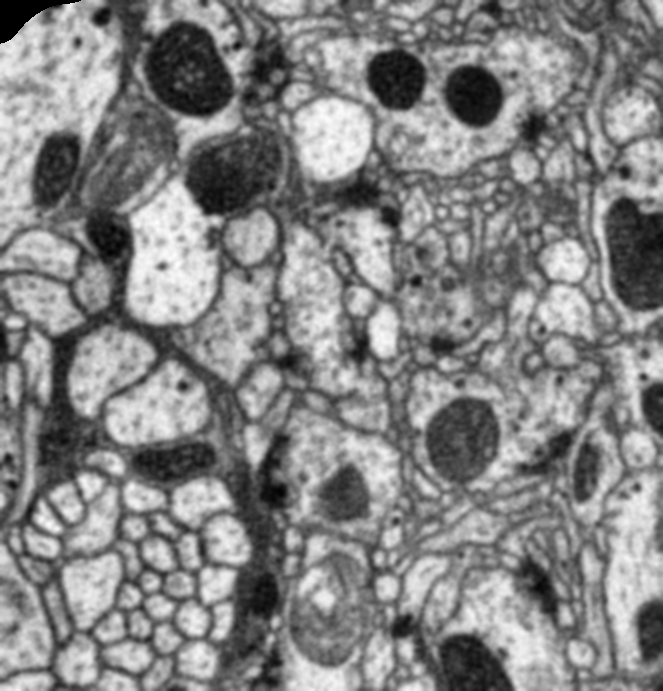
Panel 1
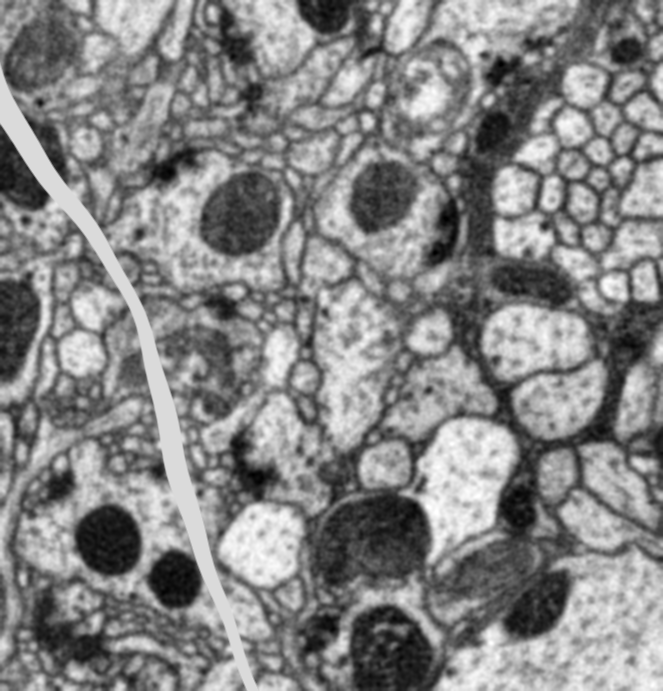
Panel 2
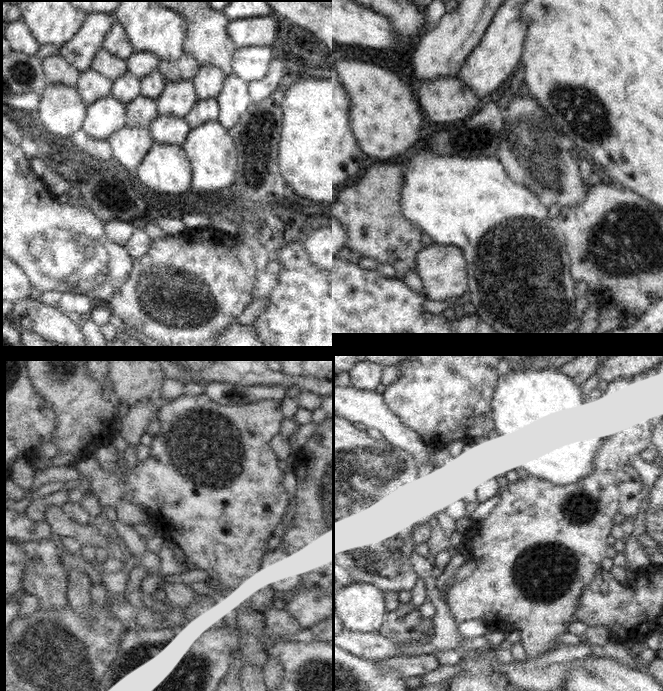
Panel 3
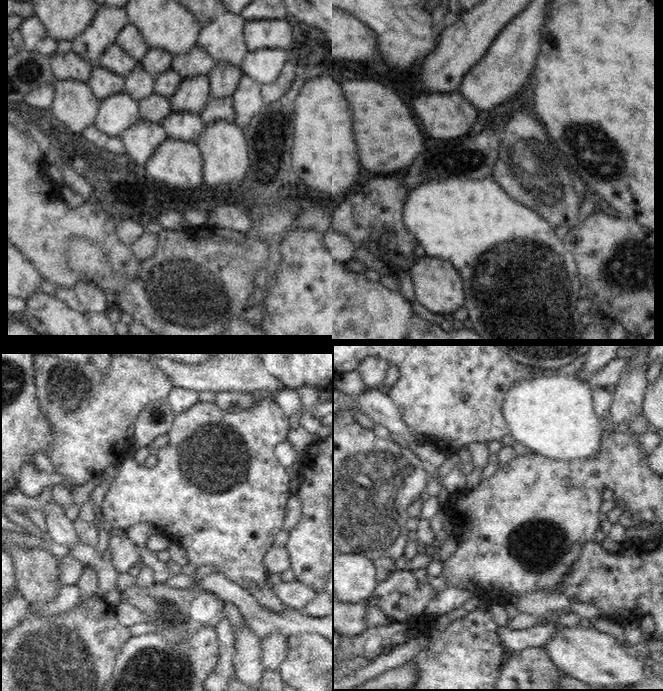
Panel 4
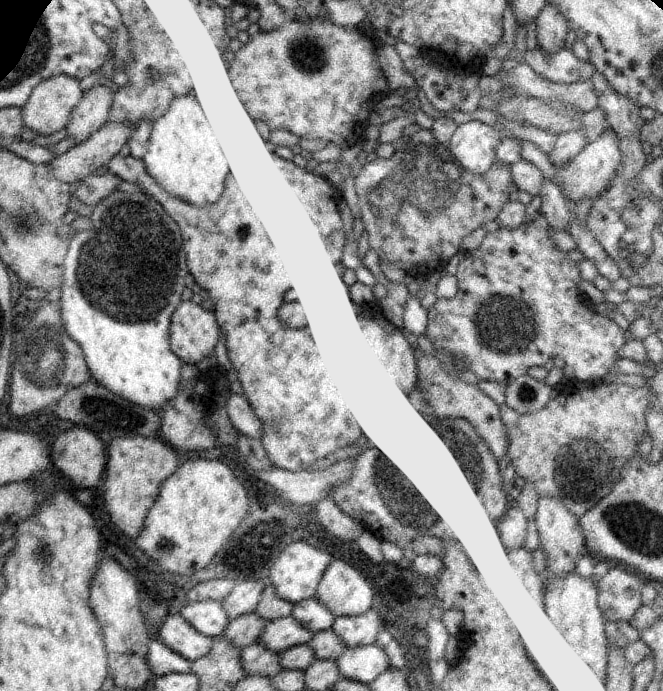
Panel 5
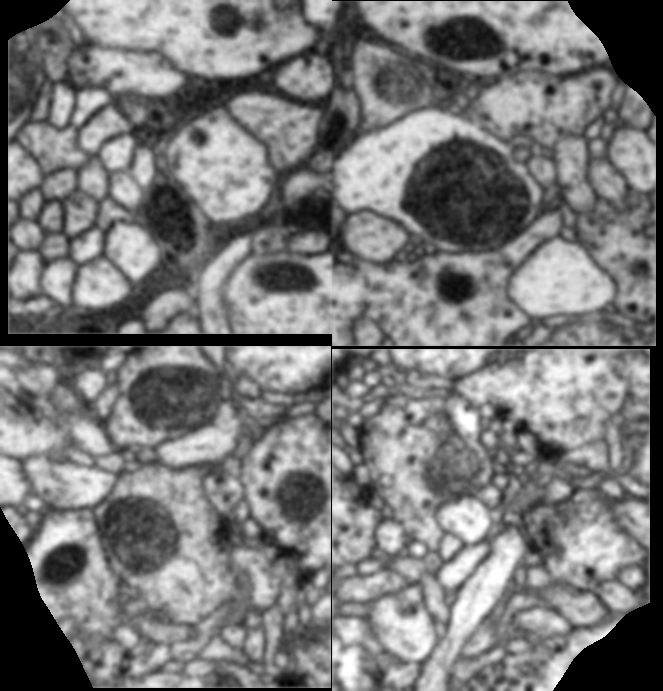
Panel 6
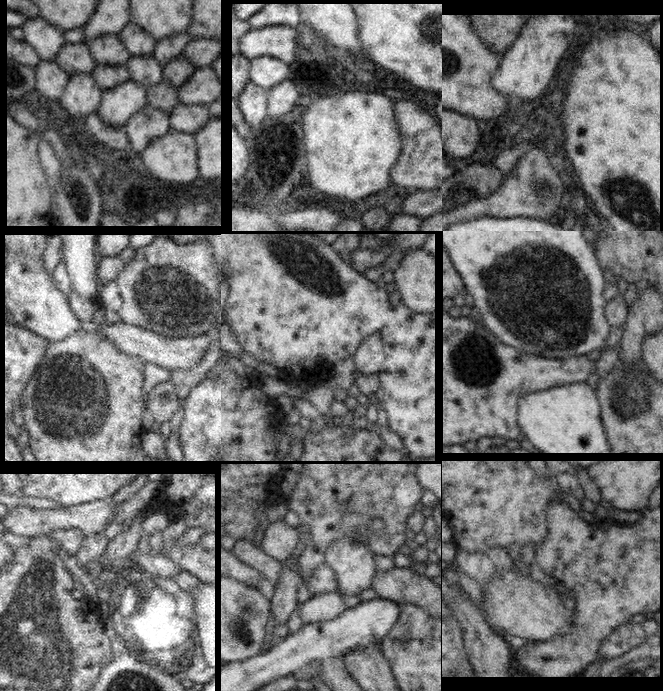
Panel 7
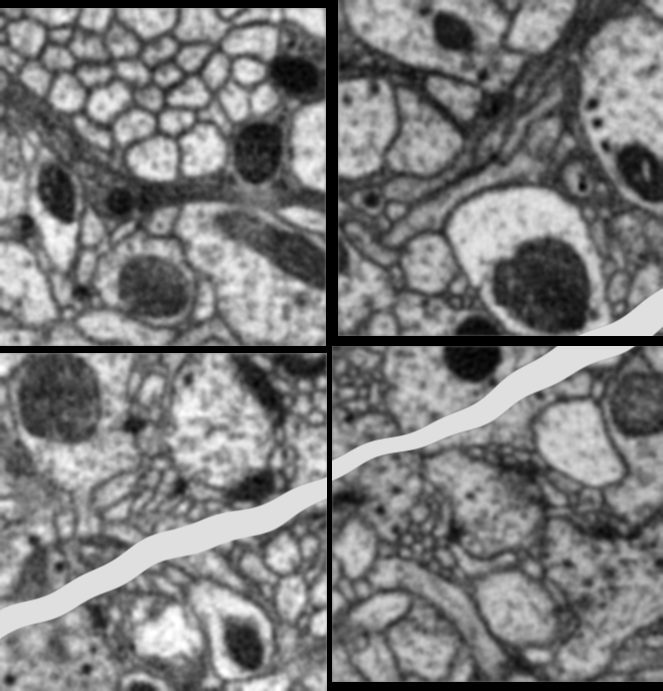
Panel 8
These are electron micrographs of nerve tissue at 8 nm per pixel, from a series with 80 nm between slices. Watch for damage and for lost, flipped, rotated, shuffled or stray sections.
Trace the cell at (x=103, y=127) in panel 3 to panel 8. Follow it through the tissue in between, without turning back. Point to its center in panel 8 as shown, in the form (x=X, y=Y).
(x=106, y=104)

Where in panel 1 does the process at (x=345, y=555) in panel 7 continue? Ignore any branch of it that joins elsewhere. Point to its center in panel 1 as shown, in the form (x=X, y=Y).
(x=567, y=260)

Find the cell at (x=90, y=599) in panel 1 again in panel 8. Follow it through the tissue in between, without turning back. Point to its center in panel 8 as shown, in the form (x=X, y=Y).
(x=150, y=16)

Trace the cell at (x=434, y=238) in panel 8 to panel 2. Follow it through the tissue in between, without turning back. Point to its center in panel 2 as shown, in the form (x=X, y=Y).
(x=387, y=465)

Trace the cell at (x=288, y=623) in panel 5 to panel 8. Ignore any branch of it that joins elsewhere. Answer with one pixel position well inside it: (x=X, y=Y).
(x=193, y=94)

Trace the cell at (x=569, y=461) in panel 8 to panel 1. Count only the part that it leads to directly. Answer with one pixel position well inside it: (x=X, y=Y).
(x=331, y=136)

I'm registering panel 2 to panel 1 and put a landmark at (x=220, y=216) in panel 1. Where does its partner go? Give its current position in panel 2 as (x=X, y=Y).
(x=405, y=500)

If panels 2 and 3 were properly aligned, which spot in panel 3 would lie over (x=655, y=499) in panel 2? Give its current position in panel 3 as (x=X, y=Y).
(x=467, y=3)

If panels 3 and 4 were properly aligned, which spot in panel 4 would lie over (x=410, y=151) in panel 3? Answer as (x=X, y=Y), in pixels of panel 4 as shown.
(x=407, y=165)

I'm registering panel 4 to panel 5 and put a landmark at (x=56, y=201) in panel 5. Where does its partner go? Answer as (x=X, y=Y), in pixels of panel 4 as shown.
(x=621, y=300)

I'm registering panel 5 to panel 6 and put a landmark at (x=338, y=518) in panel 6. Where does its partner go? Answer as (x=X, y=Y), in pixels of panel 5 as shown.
(x=503, y=271)

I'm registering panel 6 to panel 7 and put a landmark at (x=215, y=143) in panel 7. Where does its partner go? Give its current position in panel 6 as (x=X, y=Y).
(x=123, y=245)

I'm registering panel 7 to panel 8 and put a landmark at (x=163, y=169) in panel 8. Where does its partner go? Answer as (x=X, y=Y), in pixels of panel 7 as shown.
(x=180, y=164)

